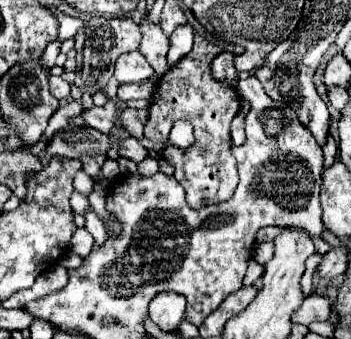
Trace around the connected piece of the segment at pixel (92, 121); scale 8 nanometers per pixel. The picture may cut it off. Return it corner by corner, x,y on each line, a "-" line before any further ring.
110,100
106,106
90,106
88,110
82,112
82,118
86,120
88,126
92,126
92,128
104,132
104,134
108,134
112,130
112,126
114,126
116,118
118,118
118,108

